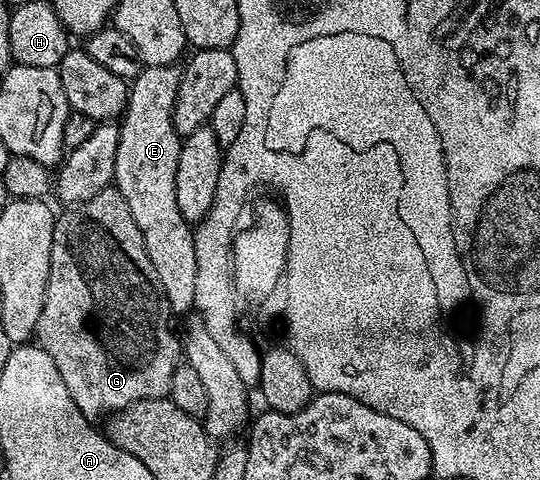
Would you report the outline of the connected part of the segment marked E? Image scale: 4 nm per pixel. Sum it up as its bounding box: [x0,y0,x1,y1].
[113,65,197,316]

